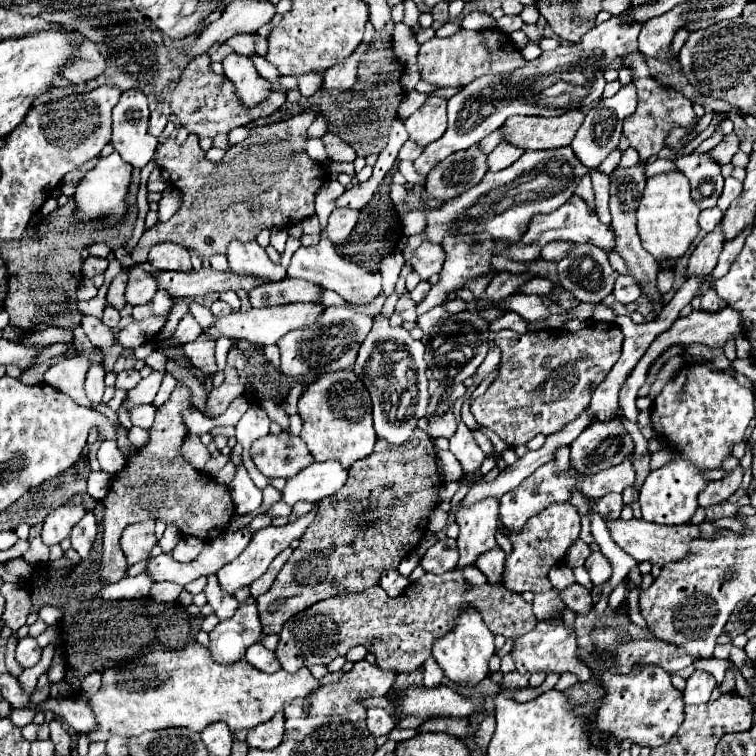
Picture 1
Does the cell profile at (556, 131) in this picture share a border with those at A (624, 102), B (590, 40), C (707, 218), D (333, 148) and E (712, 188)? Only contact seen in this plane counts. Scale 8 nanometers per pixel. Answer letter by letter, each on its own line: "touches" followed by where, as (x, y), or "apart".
A: touches (577, 130)
B: touches (539, 115)
C: apart
D: apart
E: apart

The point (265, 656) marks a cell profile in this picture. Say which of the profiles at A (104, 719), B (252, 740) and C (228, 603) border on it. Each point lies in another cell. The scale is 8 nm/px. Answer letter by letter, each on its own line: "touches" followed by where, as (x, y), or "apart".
A: touches (258, 669)
B: apart
C: apart

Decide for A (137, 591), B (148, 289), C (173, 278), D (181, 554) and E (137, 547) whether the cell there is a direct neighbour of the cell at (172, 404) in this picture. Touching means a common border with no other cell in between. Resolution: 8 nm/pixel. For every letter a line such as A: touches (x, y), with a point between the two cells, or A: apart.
A: touches (118, 581)
B: apart
C: apart
D: touches (194, 536)
E: touches (122, 533)

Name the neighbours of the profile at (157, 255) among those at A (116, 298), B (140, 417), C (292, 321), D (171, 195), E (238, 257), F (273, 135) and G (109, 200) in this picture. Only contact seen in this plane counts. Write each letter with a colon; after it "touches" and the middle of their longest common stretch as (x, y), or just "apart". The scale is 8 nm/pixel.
A: apart
B: apart
C: apart
D: apart
E: apart
F: touches (165, 243)
G: apart

